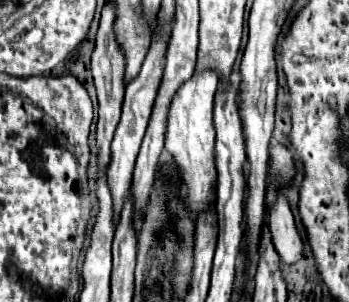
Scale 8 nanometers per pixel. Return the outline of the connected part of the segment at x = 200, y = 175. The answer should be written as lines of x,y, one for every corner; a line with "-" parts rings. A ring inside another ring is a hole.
206,71
202,75
194,75
188,83
184,83
178,93
174,95
170,115
168,115
168,127
166,127
166,145
164,151
170,153
176,163
180,165
180,171
184,173
184,183
188,185
188,197
192,199
192,209
198,213
208,199
212,199
212,189
216,183
216,165
214,165
214,125
212,125
212,103
216,95
218,77
214,71

